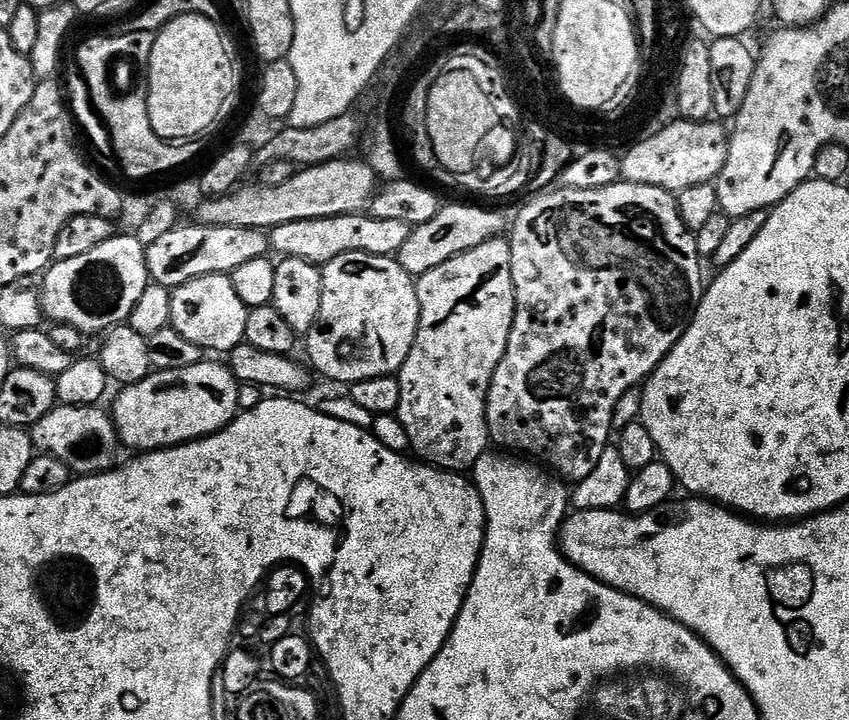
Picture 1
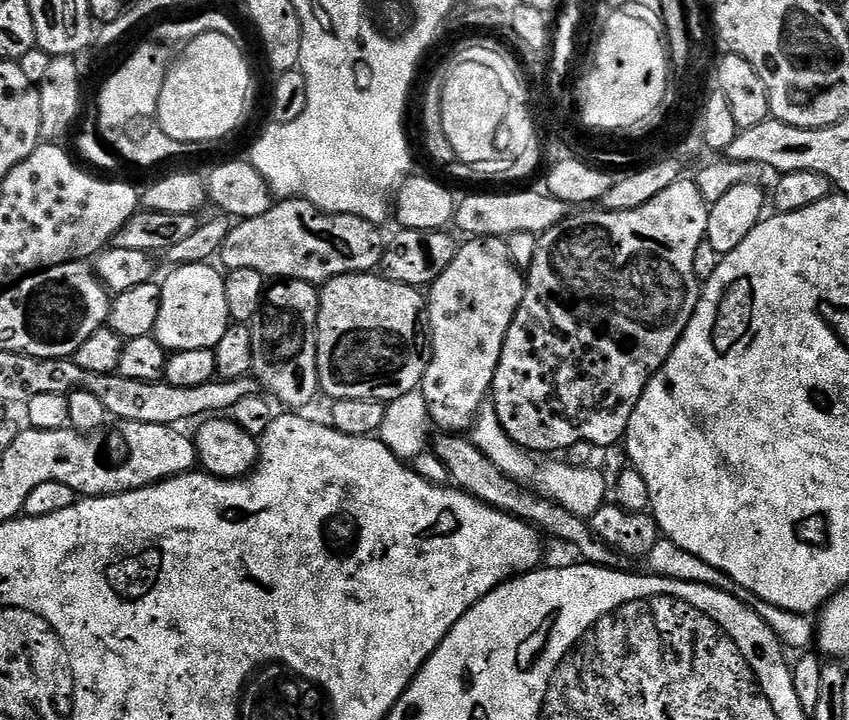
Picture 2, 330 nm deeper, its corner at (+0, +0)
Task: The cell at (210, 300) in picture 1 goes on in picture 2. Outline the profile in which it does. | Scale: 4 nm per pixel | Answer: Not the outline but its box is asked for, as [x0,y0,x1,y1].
[155,263,232,353]

